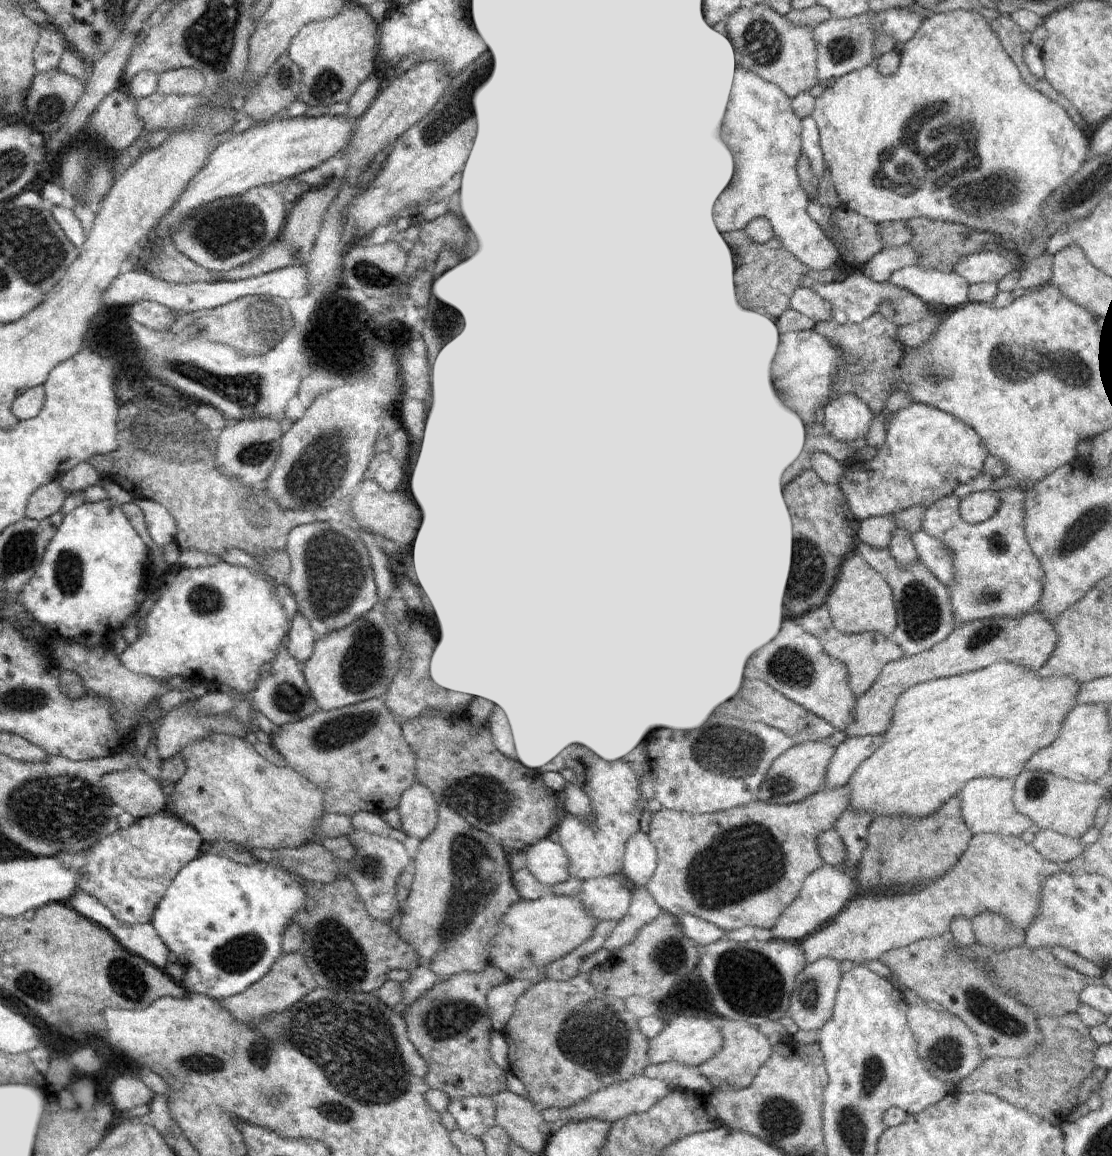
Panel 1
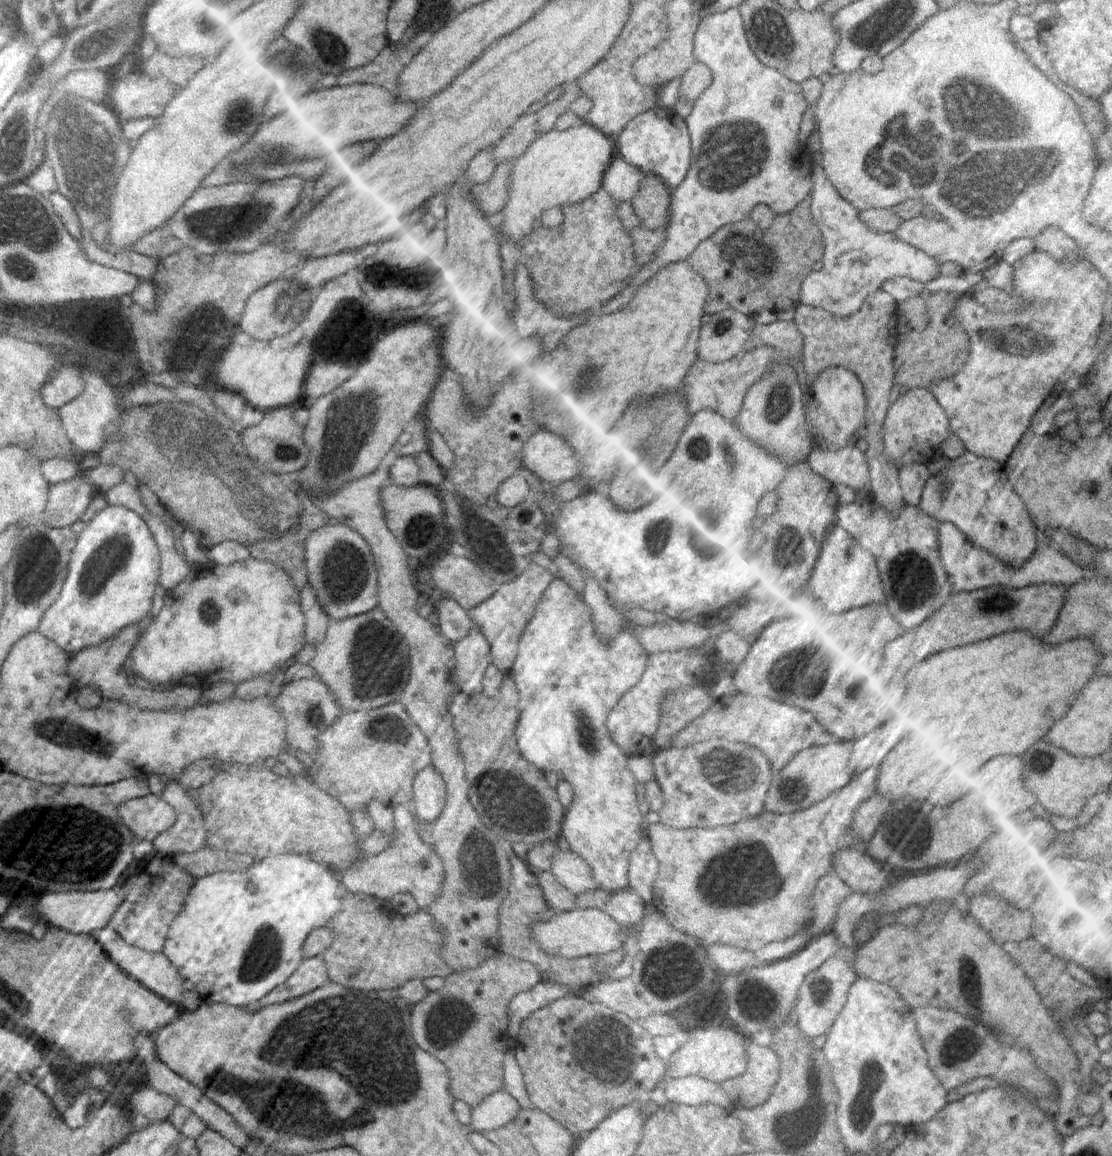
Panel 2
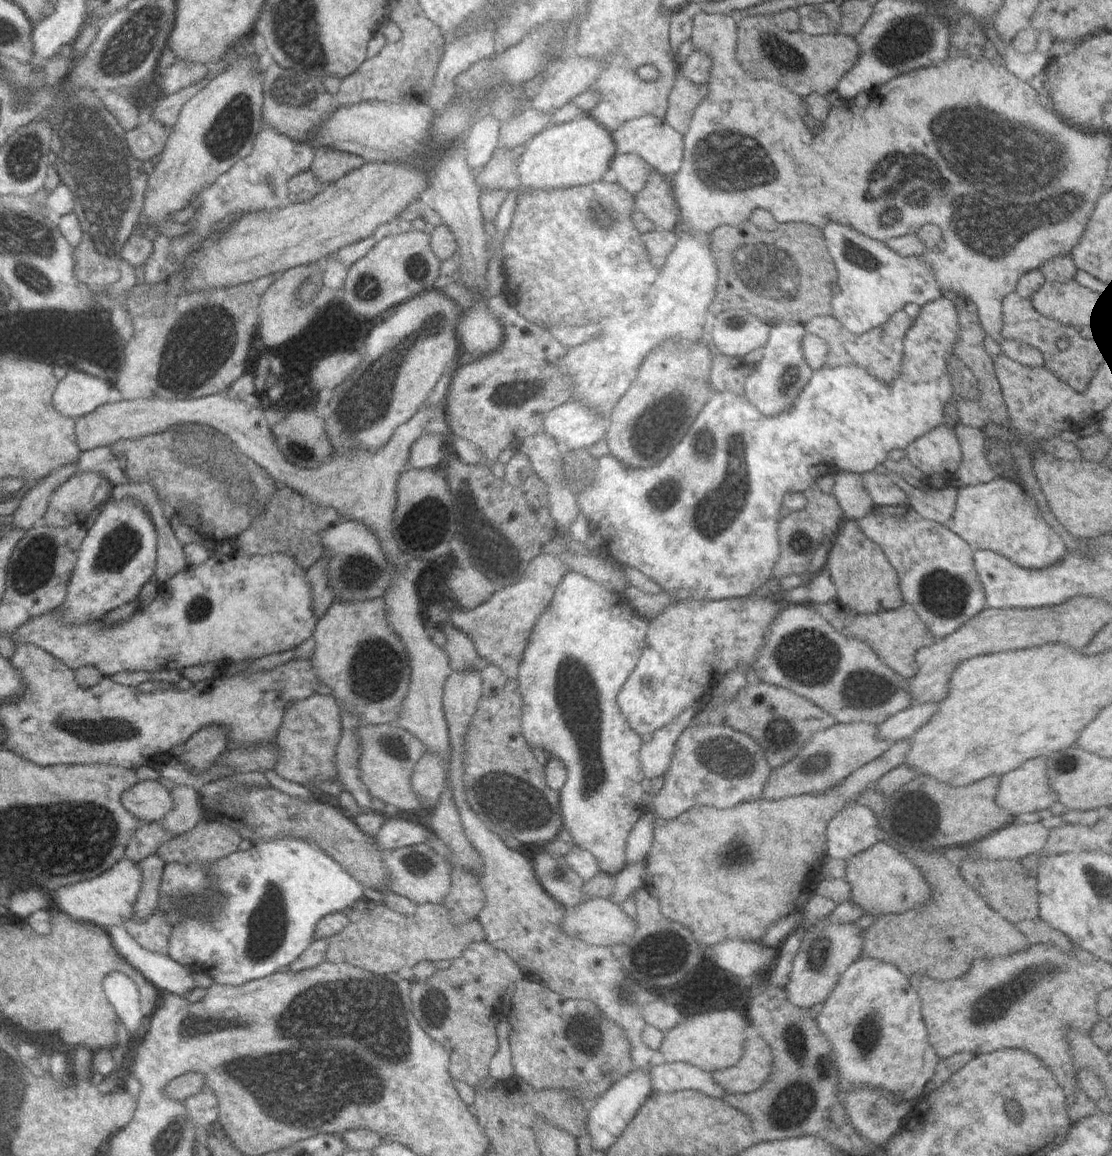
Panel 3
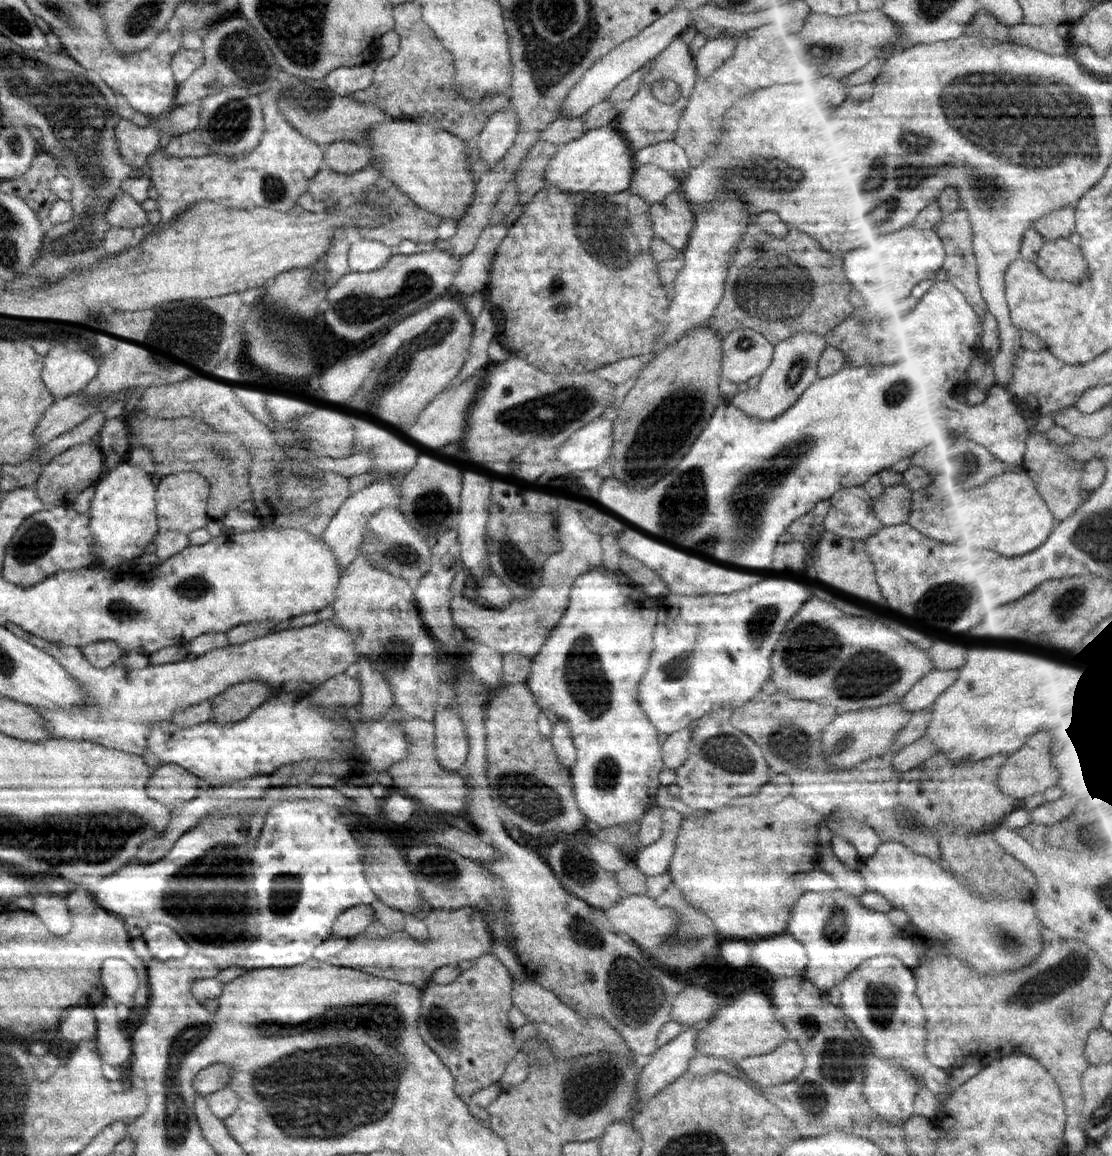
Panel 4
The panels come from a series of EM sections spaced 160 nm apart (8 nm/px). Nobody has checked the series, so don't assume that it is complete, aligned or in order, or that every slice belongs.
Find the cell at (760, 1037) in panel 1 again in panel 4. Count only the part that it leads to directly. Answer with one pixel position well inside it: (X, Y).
(775, 1069)

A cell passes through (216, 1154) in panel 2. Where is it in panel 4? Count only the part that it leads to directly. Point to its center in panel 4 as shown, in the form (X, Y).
(326, 1062)

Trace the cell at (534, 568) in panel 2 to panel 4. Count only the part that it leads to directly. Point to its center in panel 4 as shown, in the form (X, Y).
(525, 625)

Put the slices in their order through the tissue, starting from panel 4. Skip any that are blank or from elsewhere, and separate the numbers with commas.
4, 3, 2, 1

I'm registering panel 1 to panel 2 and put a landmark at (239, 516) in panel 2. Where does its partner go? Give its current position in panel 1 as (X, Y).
(228, 505)

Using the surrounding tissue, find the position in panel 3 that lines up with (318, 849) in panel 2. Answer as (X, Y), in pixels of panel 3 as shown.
(307, 848)

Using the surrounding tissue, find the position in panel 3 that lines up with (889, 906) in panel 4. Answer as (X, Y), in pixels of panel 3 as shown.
(887, 904)

